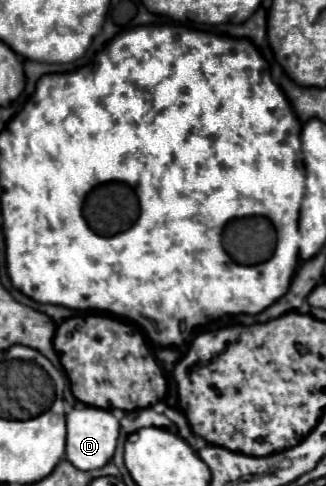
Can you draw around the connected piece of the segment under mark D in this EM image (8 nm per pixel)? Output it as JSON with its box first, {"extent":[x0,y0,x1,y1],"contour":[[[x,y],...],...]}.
{"extent":[67,406,119,470],"contour":[[[73,406],[67,414],[67,460],[79,470],[95,470],[105,466],[115,452],[119,438],[119,418],[111,410],[95,406]]]}

